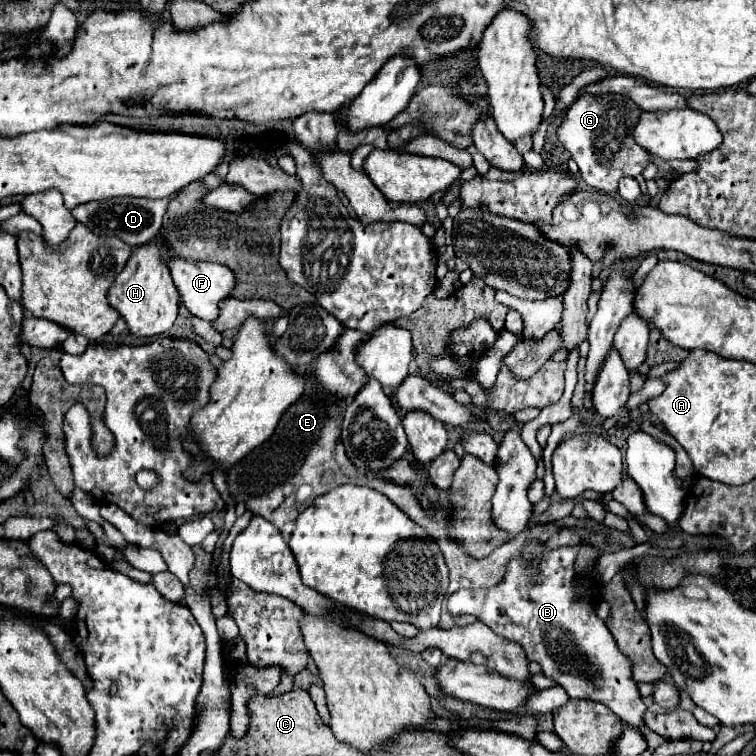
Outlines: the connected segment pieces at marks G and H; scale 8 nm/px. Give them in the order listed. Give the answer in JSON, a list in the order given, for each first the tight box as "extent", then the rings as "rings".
[{"extent":[559,93,649,193],"rings":[[[581,93],[559,125],[559,141],[577,163],[583,181],[603,193],[615,193],[623,177],[637,177],[649,163],[649,153],[639,147],[631,135],[641,109],[619,95],[585,95]]]},{"extent":[107,241,179,337],"rings":[[[163,241],[137,247],[137,251],[131,255],[125,269],[115,277],[107,293],[111,307],[125,319],[129,333],[135,337],[163,335],[171,329],[171,325],[177,319],[179,293],[173,281],[169,279],[169,269],[165,267],[161,255],[169,255],[169,249]]]}]

